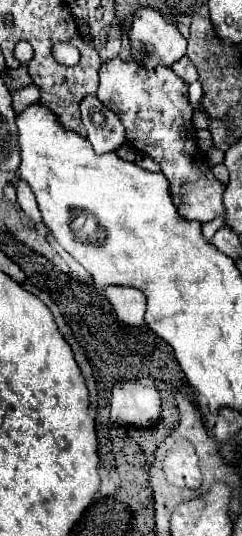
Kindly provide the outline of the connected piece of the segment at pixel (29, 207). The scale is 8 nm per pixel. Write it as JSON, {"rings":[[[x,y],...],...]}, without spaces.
{"rings":[[[17,181],[17,203],[23,209],[23,213],[27,217],[31,217],[33,223],[41,223],[41,213],[37,209],[37,201],[25,181]]]}

